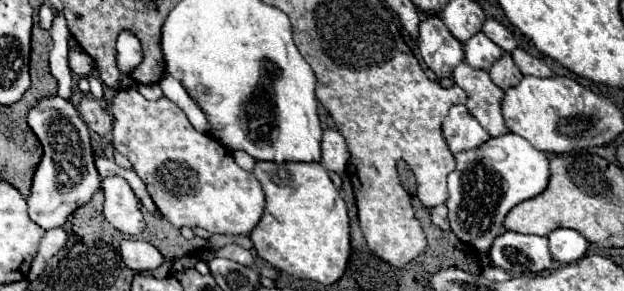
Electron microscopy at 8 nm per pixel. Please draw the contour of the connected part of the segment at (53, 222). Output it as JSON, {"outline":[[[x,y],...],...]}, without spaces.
{"outline":[[[60,97],[42,99],[34,109],[30,109],[28,125],[44,147],[44,157],[34,173],[34,183],[28,197],[28,215],[42,229],[62,227],[68,217],[78,207],[88,203],[90,197],[100,189],[100,175],[94,165],[88,127],[80,119],[74,105]]]}

